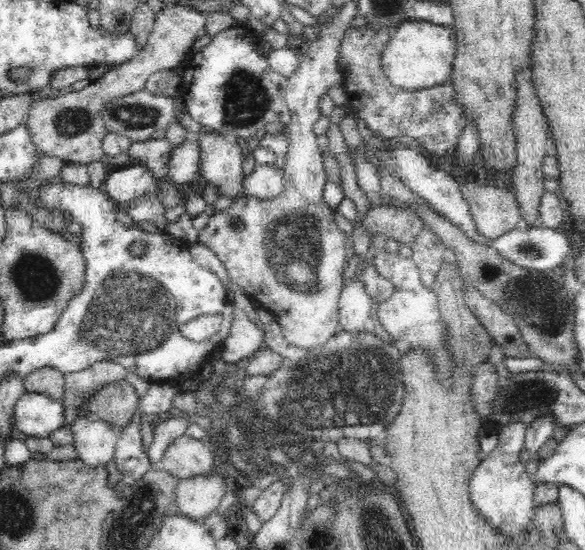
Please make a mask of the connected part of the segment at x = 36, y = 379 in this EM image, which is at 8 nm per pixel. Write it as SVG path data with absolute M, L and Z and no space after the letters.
M37 368L22 379L27 393L45 394L54 401L62 401L65 390L65 374L54 368Z

